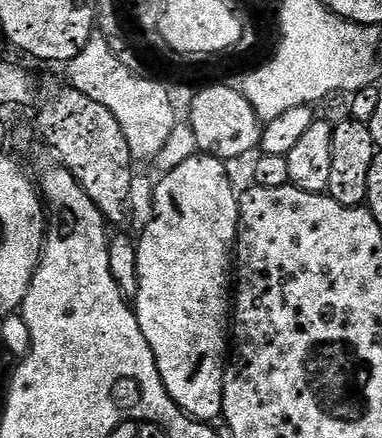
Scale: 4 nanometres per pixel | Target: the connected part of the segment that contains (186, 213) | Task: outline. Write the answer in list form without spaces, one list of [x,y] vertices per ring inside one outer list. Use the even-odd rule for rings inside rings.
[[[195,155],[174,165],[155,185],[152,221],[139,233],[136,246],[140,289],[134,298],[134,311],[170,398],[187,416],[216,422],[224,411],[224,370],[230,360],[230,273],[240,202],[228,177],[229,165],[219,156]]]

